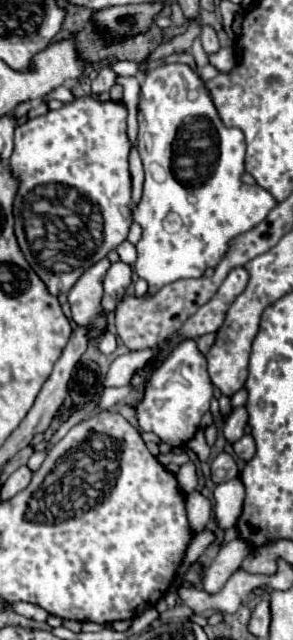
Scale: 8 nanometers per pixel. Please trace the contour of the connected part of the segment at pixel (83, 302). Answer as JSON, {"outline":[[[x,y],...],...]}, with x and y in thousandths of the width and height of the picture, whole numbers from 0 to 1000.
{"outline":[[[352,403],[338,406],[324,416],[311,416],[304,422],[283,425],[283,431],[263,438],[263,444],[235,453],[229,466],[235,466],[235,478],[249,488],[249,500],[270,509],[317,509],[317,516],[304,519],[311,528],[338,525],[365,503],[358,494],[338,491],[338,475],[345,475],[345,463],[352,463],[352,431],[372,419],[372,406]]]}

